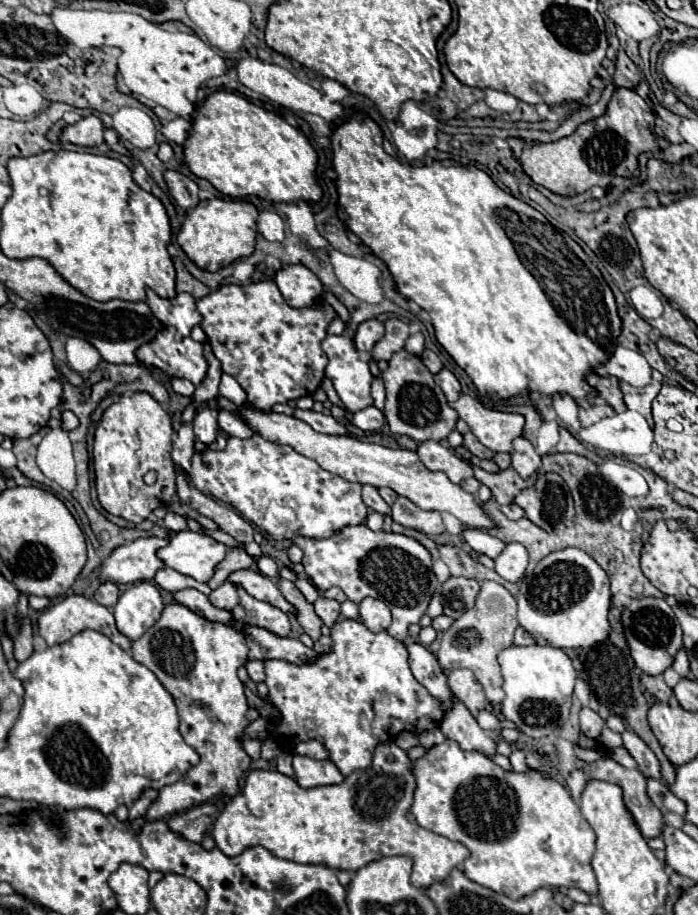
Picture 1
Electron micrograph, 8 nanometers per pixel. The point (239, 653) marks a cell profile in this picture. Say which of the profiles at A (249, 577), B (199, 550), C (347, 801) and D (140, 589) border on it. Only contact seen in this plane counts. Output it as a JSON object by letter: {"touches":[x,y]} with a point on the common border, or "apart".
{"A":"apart","B":"apart","C":{"touches":[238,791]},"D":{"touches":[152,624]}}

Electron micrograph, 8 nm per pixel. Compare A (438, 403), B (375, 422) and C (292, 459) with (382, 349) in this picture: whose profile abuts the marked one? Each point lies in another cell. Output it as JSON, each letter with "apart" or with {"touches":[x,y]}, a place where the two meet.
{"A":{"touches":[394,353]},"B":"apart","C":"apart"}

